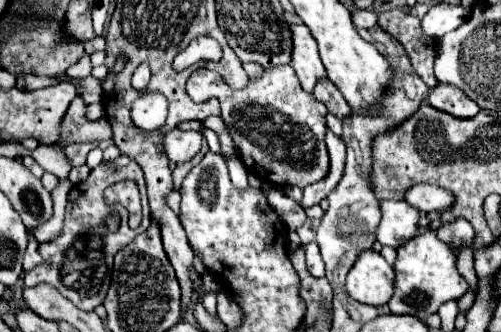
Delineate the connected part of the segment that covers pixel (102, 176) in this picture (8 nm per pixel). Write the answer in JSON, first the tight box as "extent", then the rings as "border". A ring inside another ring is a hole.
{"extent":[23,155,150,311],"border":[[[121,155],[115,161],[103,161],[99,167],[95,167],[89,173],[89,177],[85,181],[71,187],[61,235],[53,241],[41,243],[37,249],[43,259],[53,261],[53,267],[49,269],[45,265],[37,265],[31,271],[25,271],[25,277],[23,277],[25,285],[37,285],[41,281],[53,283],[61,291],[61,295],[67,297],[75,307],[79,307],[81,311],[95,311],[95,307],[103,303],[105,293],[109,289],[111,273],[113,273],[113,257],[117,255],[119,249],[129,245],[141,233],[141,229],[145,231],[150,223],[150,207],[148,195],[145,193],[145,179],[143,179],[141,167],[125,155]],[[125,179],[131,179],[137,183],[141,196],[142,224],[140,229],[135,229],[135,231],[127,227],[127,211],[119,211],[119,207],[117,209],[109,207],[103,201],[103,189],[113,185],[115,181],[125,181]],[[115,213],[119,213],[121,225],[117,231],[111,231],[105,221],[107,221],[107,217],[115,215]]]}

